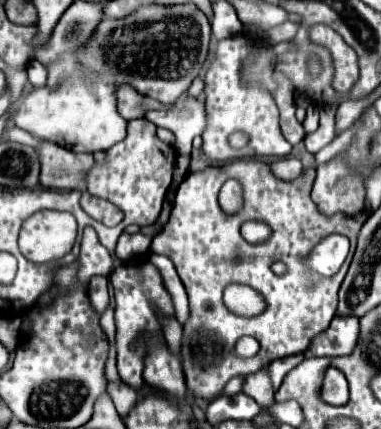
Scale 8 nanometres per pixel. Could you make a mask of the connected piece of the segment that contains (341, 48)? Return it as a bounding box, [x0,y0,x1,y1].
[311,25,359,95]

